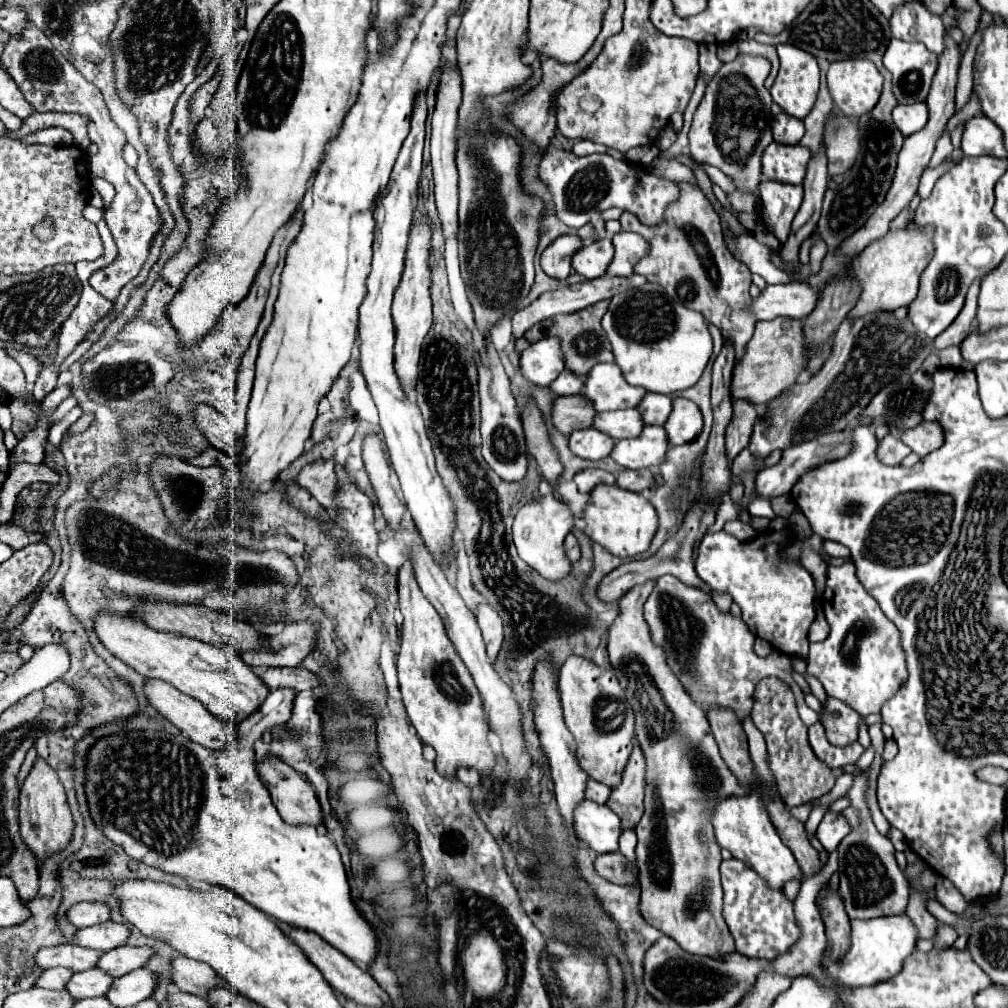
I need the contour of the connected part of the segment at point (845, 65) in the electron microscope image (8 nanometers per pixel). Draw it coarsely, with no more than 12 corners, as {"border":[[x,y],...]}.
{"border":[[864,58],[830,64],[828,88],[848,118],[868,114],[884,76]]}

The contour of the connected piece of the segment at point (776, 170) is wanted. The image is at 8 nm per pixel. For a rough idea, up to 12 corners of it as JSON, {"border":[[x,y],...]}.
{"border":[[772,142],[762,174],[802,184],[812,154],[806,146]]}

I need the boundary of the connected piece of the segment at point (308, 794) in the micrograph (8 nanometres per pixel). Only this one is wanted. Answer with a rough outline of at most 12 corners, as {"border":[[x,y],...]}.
{"border":[[280,758],[258,762],[284,822],[324,824],[312,784]]}

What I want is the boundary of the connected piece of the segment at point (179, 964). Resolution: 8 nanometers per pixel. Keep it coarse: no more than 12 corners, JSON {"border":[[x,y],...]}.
{"border":[[186,956],[172,960],[172,980],[188,994],[206,998],[220,986],[218,974]]}

